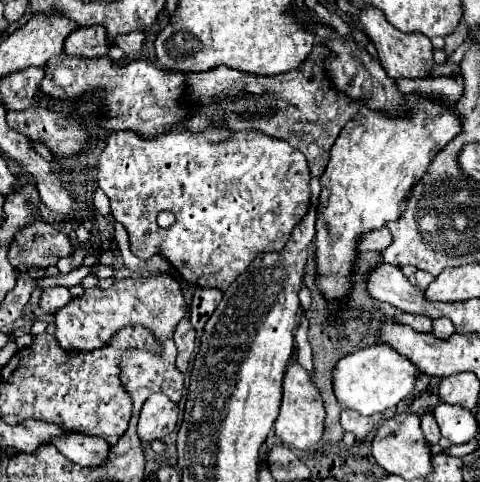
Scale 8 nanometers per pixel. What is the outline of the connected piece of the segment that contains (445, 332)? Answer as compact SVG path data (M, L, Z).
M436 318L434 322L432 322L432 326L434 326L434 336L436 338L450 338L452 334L454 334L454 324L448 320L448 318Z

